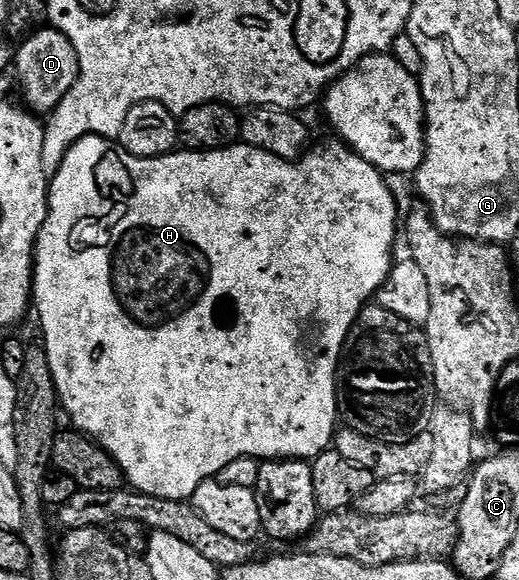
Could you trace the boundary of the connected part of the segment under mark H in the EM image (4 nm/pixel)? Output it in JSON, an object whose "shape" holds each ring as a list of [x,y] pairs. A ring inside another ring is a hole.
{"shape":[[[81,137],[64,155],[60,167],[52,174],[50,181],[50,210],[46,216],[44,227],[38,236],[38,244],[34,251],[34,291],[32,305],[38,309],[38,321],[42,324],[42,337],[51,365],[52,379],[61,408],[66,408],[70,416],[69,423],[79,433],[88,436],[114,460],[125,477],[125,484],[131,490],[137,490],[145,496],[156,496],[164,500],[186,501],[193,498],[200,483],[214,479],[222,467],[241,457],[255,459],[313,459],[331,448],[338,415],[338,360],[342,358],[342,348],[346,342],[348,331],[354,325],[361,309],[371,304],[378,289],[388,279],[390,266],[396,257],[390,252],[394,249],[394,240],[400,237],[400,213],[394,202],[394,193],[386,186],[387,178],[372,163],[368,163],[360,155],[356,155],[349,145],[341,140],[333,139],[327,145],[318,145],[302,154],[296,161],[282,161],[276,155],[260,153],[249,147],[231,147],[229,149],[211,149],[209,151],[173,151],[162,157],[138,158],[119,147],[109,137]]]}

